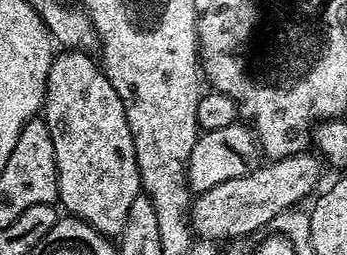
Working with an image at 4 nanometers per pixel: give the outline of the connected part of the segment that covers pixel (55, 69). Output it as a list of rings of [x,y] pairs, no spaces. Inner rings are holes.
[[[64,49],[53,56],[42,119],[48,124],[50,139],[54,143],[60,192],[58,201],[62,209],[64,204],[63,212],[86,222],[105,237],[115,238],[126,223],[130,203],[134,203],[134,199],[141,196],[140,171],[134,151],[134,135],[126,119],[126,107],[95,56],[79,49]]]

